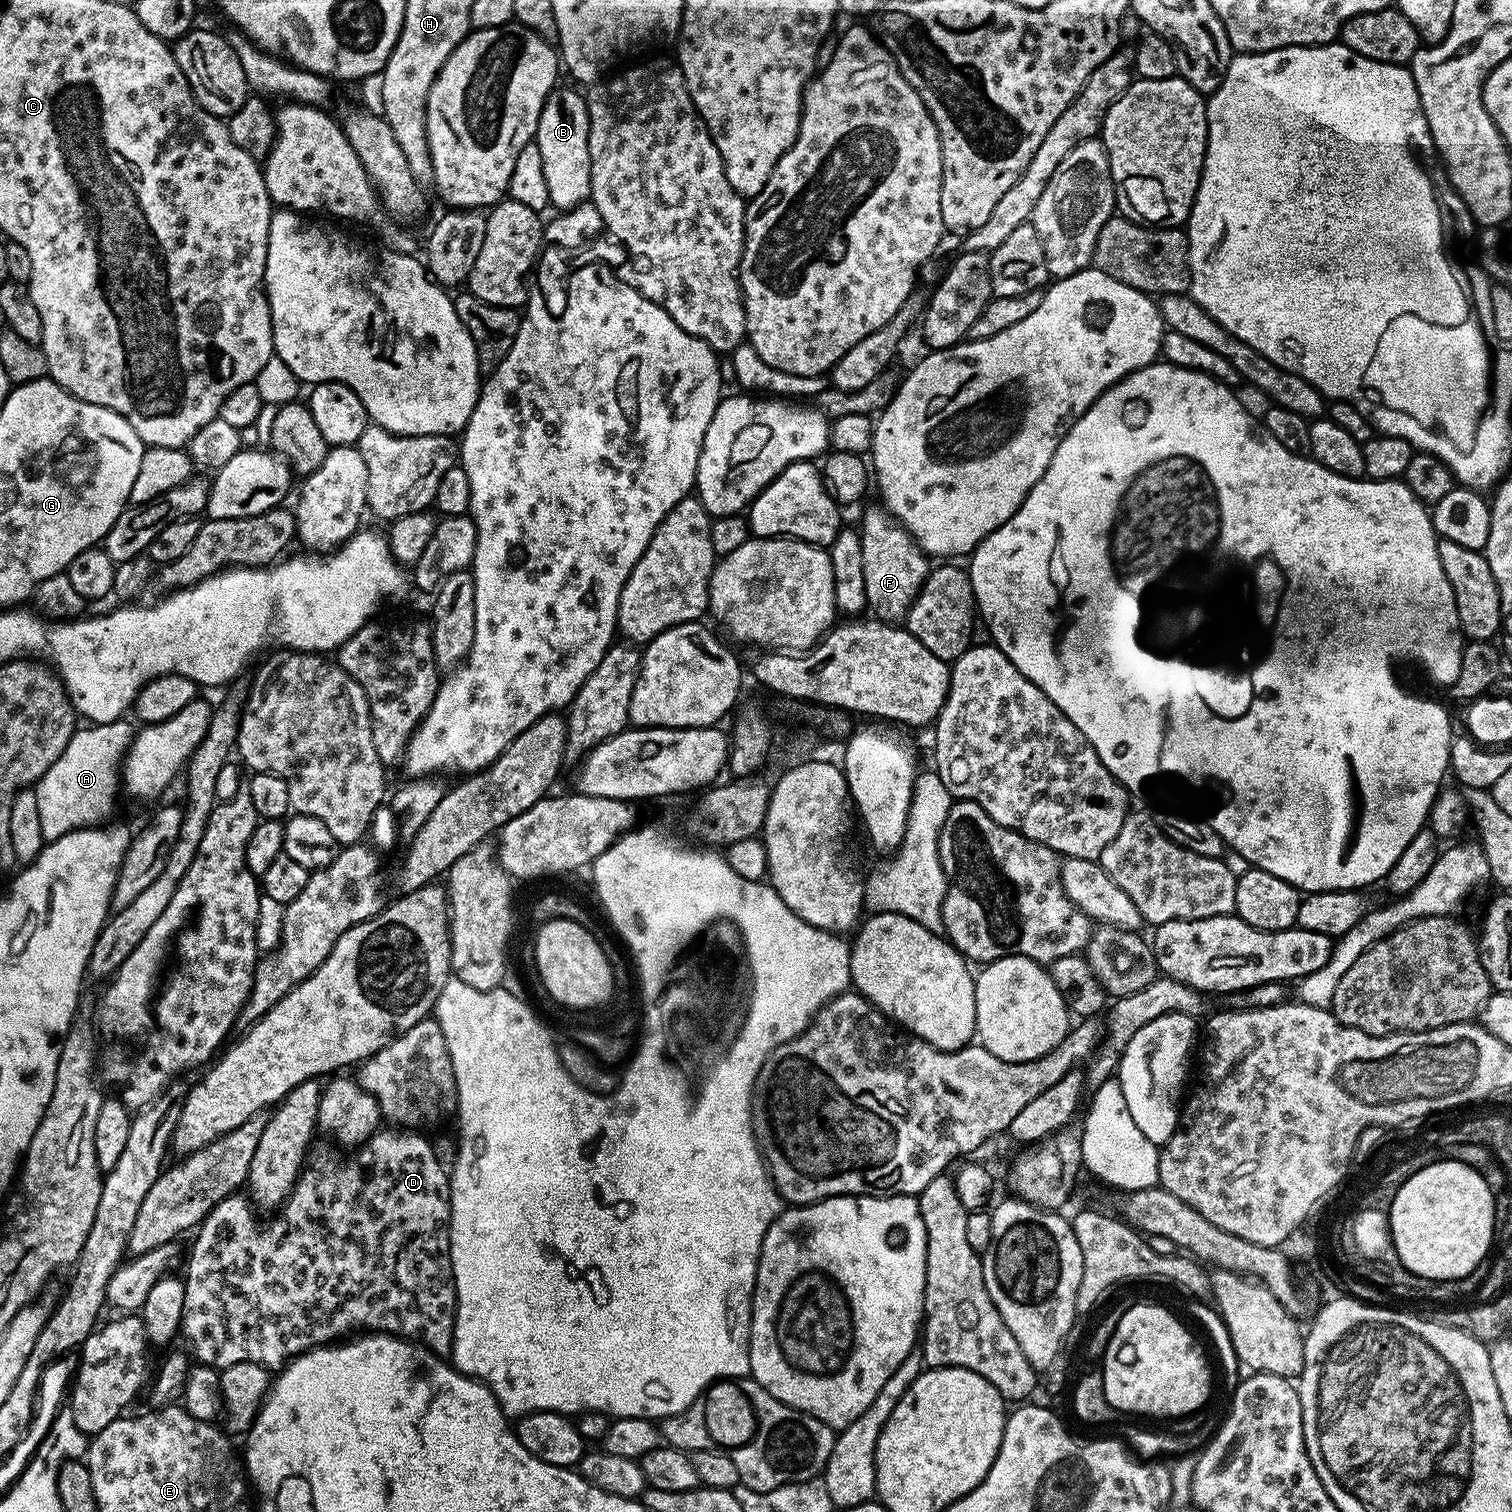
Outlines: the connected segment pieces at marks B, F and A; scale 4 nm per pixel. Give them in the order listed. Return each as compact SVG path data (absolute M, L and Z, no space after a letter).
M557 86L546 98L538 118L535 143L542 150L542 170L546 173L548 203L556 210L576 208L592 195L590 186L590 118L588 101L572 88Z
M883 507L868 508L858 523L862 538L862 571L866 577L867 611L885 624L899 625L905 619L930 571L929 557Z
M121 718L109 724L77 727L70 742L66 742L66 750L58 754L58 762L54 762L54 766L46 770L44 777L36 781L34 787L38 798L38 818L42 822L45 841L57 840L62 838L62 834L70 834L79 828L103 825L111 817L108 815L116 808L116 791L119 793L122 788L124 755L128 753L134 735L134 728L126 721L127 719Z

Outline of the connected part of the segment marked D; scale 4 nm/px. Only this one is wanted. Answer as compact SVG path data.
M388 1126L377 1130L365 1144L360 1145L351 1154L341 1154L331 1143L317 1143L306 1157L305 1166L300 1171L294 1190L276 1214L280 1216L266 1221L265 1224L260 1224L259 1218L256 1217L257 1209L247 1195L228 1196L218 1202L218 1206L214 1206L214 1210L210 1210L208 1217L195 1229L196 1241L192 1244L192 1253L189 1256L187 1253L186 1256L188 1276L183 1277L186 1302L182 1306L180 1336L188 1343L187 1351L199 1363L209 1364L217 1370L238 1366L238 1362L254 1362L263 1364L269 1370L276 1370L287 1364L293 1356L301 1356L311 1348L323 1348L325 1344L335 1344L353 1334L387 1332L390 1336L403 1336L406 1340L422 1344L435 1356L447 1357L452 1351L456 1318L456 1287L450 1262L448 1233L452 1213L452 1185L445 1165L444 1168L440 1165L431 1142L424 1136L427 1135Z

